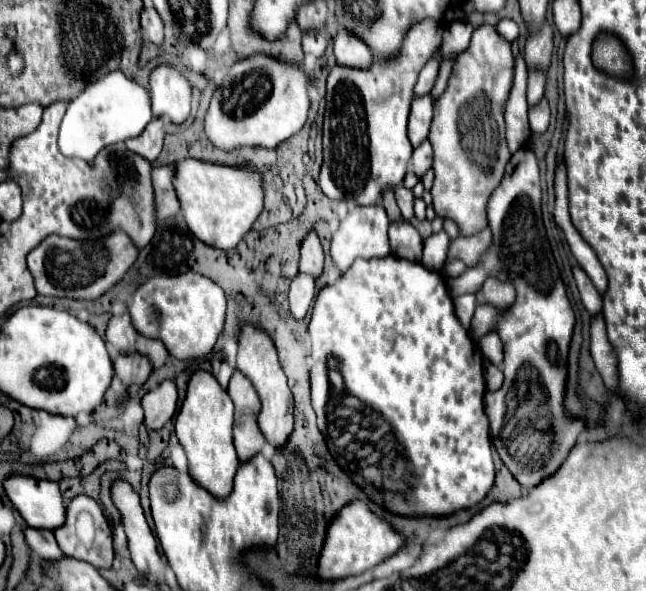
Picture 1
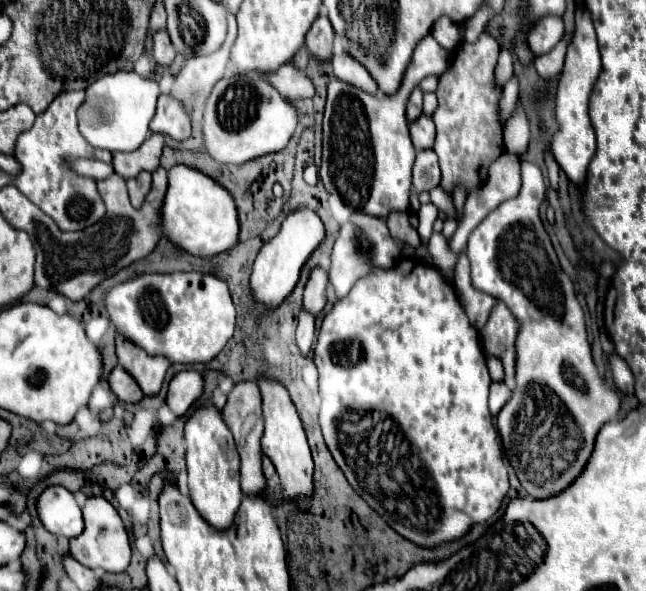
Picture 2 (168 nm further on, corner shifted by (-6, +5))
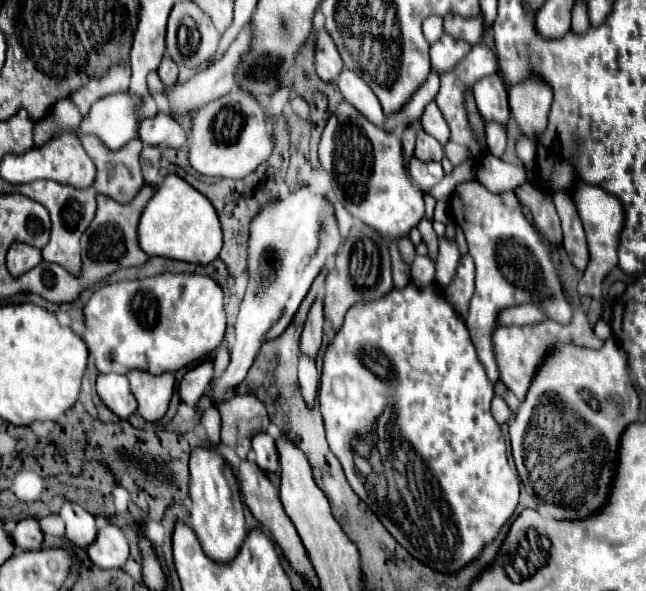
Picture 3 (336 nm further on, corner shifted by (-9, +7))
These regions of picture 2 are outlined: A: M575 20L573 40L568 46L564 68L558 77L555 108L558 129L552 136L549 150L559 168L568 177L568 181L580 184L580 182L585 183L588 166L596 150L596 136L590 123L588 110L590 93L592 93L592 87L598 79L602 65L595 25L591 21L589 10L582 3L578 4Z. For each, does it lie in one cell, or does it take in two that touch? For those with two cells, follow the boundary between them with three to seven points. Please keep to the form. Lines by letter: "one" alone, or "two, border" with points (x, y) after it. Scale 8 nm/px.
A: one

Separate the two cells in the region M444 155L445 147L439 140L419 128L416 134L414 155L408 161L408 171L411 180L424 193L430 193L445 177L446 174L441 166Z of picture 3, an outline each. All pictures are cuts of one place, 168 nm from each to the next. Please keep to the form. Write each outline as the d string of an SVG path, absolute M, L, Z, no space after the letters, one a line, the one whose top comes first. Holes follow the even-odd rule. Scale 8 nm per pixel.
M419 128L416 134L414 155L424 161L440 162L445 155L445 147L435 137Z
M413 155L408 161L409 176L420 190L430 193L432 189L440 185L441 179L446 175L441 165L441 161L424 161Z

